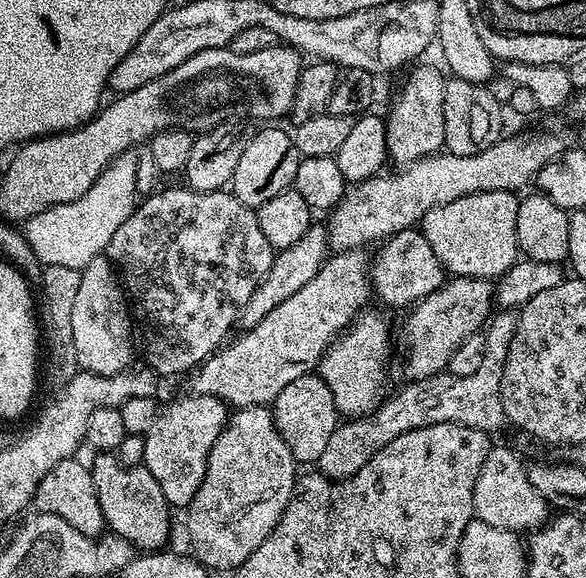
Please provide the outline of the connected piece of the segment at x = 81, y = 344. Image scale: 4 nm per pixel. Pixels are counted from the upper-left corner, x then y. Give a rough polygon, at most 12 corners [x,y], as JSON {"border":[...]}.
{"border":[[114,264],[81,270],[73,305],[79,368],[132,367],[133,317]]}

